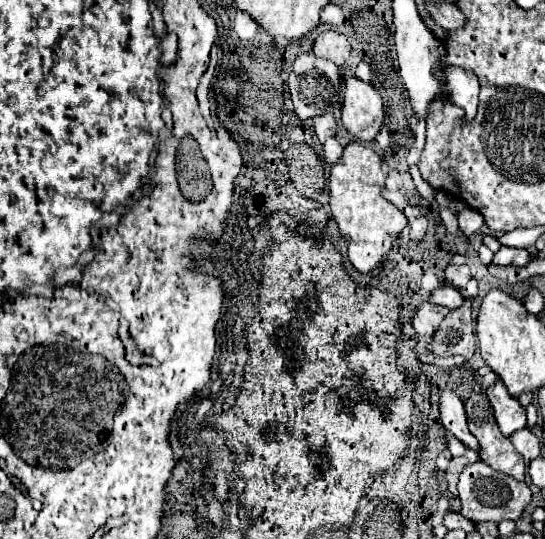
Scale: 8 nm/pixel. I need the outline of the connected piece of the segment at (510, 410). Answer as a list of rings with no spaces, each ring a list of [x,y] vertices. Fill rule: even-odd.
[[[499,381],[495,387],[487,391],[489,401],[495,409],[495,421],[505,437],[511,437],[513,431],[527,427],[527,413],[525,407],[519,403],[517,397],[509,395],[507,387]]]

